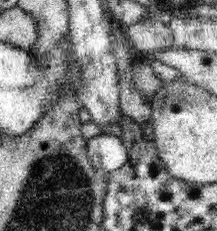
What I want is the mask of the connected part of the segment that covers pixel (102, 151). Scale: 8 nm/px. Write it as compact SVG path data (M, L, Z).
M103 132L87 141L87 156L95 170L109 173L123 167L128 160L121 138Z

